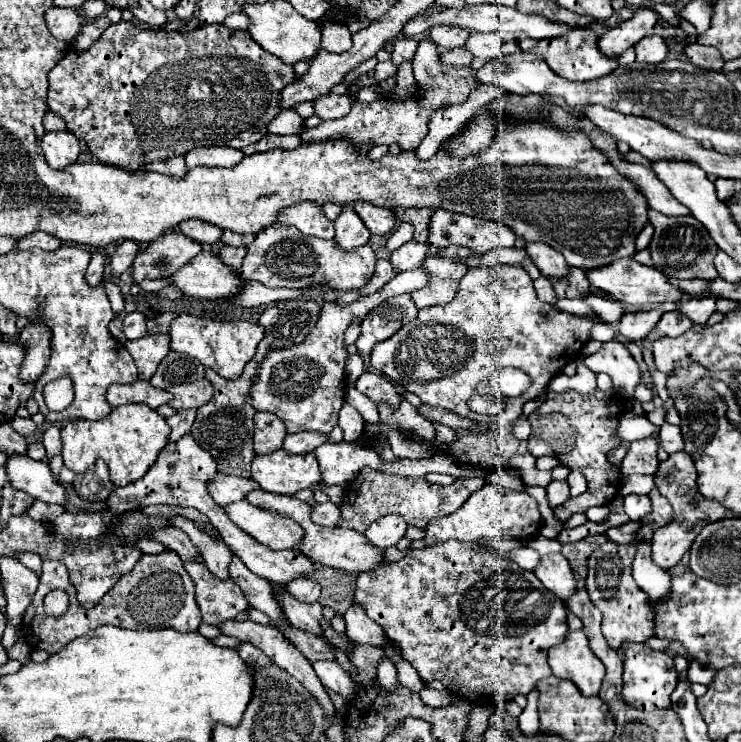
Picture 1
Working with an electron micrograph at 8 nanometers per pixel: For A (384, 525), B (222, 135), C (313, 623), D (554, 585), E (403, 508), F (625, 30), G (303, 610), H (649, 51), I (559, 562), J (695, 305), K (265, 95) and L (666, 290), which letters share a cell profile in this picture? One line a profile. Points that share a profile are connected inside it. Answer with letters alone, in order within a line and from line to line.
A
B K
C G
D I
E
F
H
J
L

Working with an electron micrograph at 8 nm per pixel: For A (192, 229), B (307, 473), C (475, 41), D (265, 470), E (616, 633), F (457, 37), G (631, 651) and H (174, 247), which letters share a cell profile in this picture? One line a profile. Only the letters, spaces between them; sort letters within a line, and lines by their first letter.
A
B D
C
E
F
G
H

